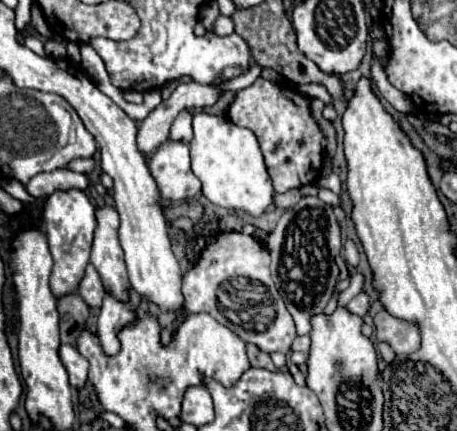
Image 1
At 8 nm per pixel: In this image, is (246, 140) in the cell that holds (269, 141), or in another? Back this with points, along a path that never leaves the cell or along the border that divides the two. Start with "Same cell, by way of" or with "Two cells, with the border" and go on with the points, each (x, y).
Two cells, with the border (226, 115), (234, 125), (250, 129), (256, 135), (262, 155), (264, 156), (266, 169), (274, 186), (275, 194)

